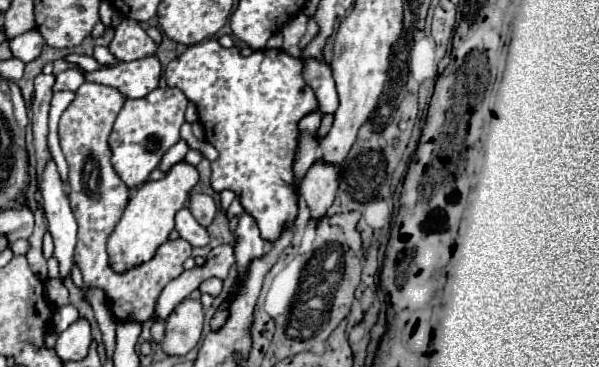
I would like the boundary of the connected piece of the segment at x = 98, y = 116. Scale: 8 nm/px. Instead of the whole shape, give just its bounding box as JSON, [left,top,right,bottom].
[60,82,192,322]

